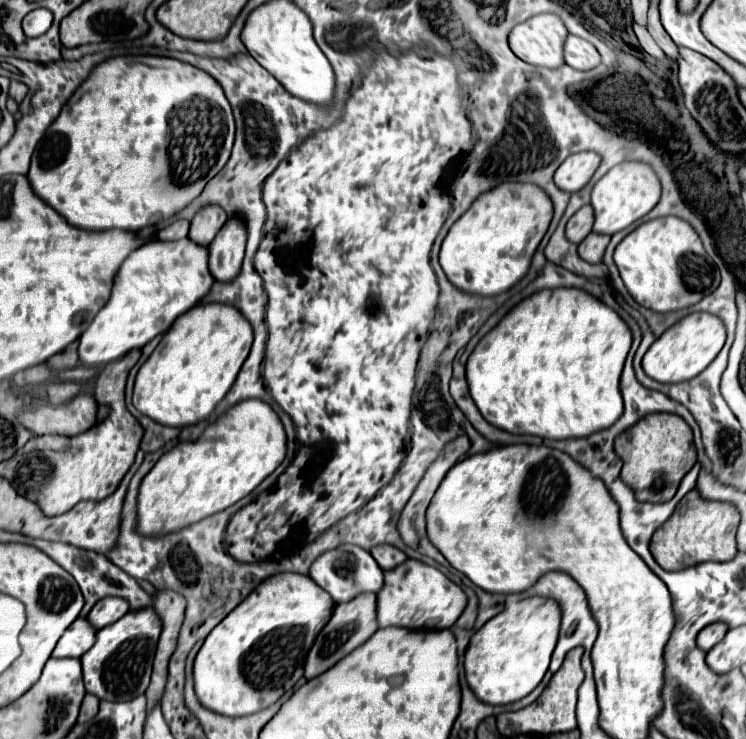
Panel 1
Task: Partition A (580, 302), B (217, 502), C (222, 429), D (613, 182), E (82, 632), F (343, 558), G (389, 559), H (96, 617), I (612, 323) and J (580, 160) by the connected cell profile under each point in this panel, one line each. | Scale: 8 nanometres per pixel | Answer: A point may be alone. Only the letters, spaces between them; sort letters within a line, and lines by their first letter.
A I
B C
D
E
F
G
H
J

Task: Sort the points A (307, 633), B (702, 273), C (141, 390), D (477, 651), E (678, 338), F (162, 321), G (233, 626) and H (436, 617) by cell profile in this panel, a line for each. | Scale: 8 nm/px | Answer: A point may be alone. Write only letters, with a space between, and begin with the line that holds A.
A G
B
C
D
E
F
H

